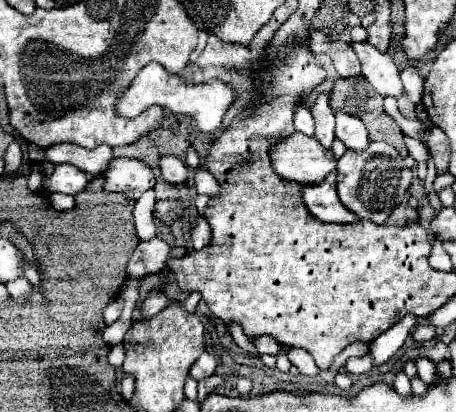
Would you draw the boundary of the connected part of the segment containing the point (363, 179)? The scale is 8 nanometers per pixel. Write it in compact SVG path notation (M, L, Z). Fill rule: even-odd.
M374 141L364 151L346 151L338 159L338 197L360 219L370 219L378 225L386 221L386 217L392 213L394 207L398 207L414 181L412 169L404 165L404 159L400 153L392 149L392 145Z

